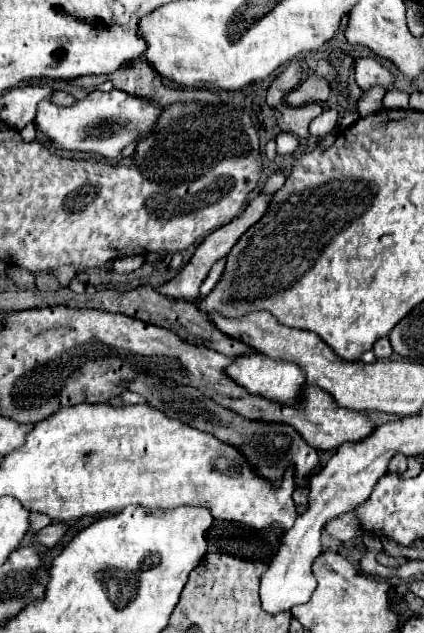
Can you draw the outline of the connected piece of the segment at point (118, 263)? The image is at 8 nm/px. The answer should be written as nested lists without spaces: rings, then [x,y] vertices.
[[[138,255],[138,257],[122,257],[122,259],[114,259],[112,267],[114,267],[116,273],[132,273],[138,267],[142,267],[142,263],[144,263],[142,255]]]

